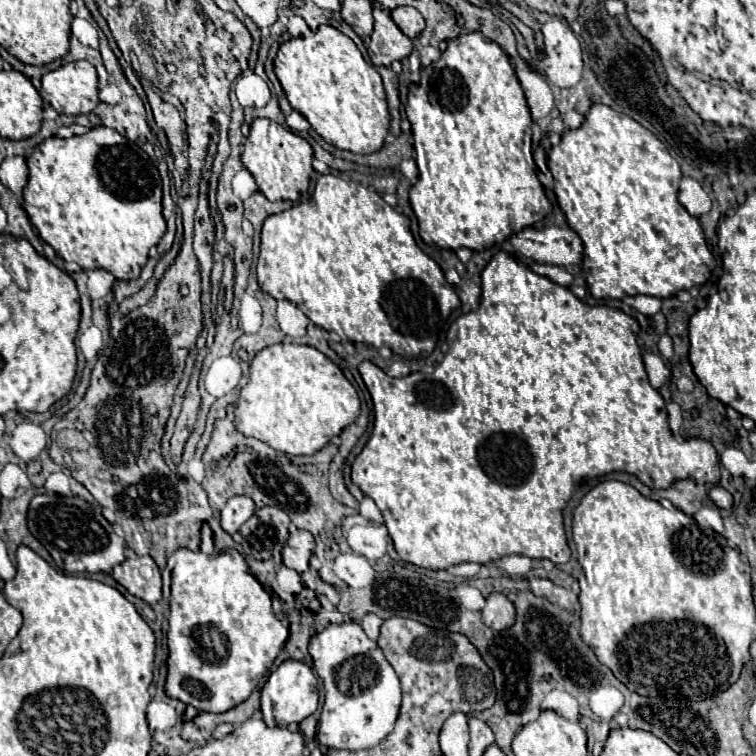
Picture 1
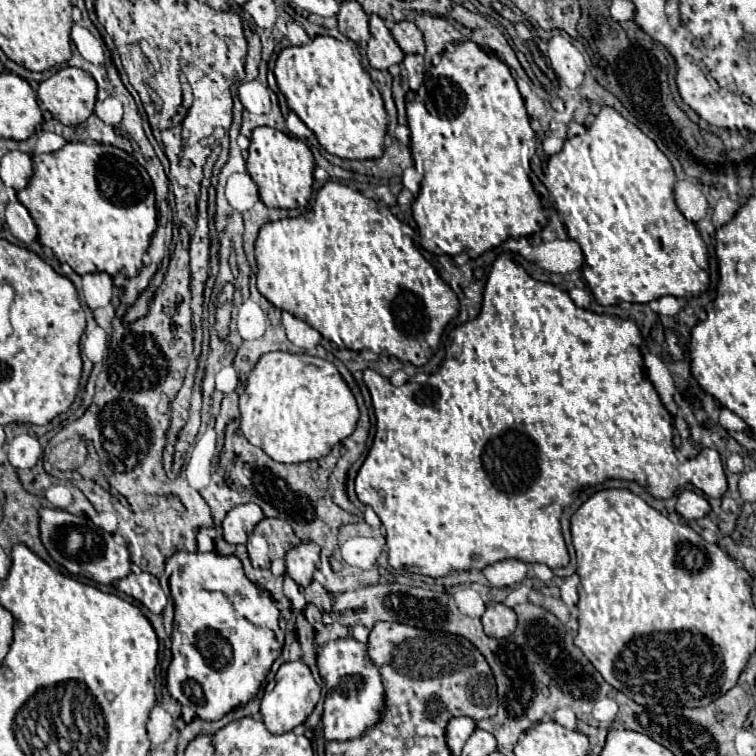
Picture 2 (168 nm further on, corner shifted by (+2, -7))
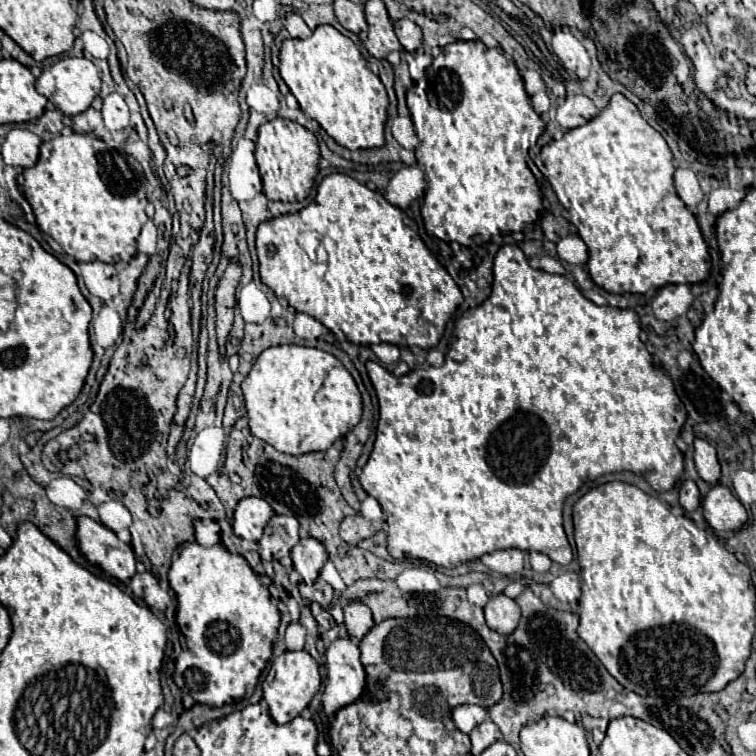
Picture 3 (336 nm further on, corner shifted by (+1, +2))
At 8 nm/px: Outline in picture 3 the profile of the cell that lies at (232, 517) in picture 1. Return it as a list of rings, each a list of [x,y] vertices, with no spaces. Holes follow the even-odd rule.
[[[256,496],[242,498],[234,510],[234,520],[232,520],[234,534],[240,538],[258,542],[266,522],[272,516],[274,516],[274,510],[270,508],[270,504],[266,500],[256,498]]]

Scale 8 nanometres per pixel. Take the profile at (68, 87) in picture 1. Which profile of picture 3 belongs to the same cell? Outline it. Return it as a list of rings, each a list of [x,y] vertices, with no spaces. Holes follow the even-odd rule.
[[[62,58],[60,62],[52,64],[48,70],[42,72],[42,76],[36,82],[36,90],[66,116],[76,116],[88,110],[92,100],[100,94],[100,74],[96,66],[86,58]]]

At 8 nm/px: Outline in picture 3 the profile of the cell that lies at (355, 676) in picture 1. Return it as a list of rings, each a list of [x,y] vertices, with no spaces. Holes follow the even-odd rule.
[[[336,638],[326,648],[326,684],[322,706],[328,716],[356,702],[366,686],[366,670],[360,662],[360,648],[352,638]]]

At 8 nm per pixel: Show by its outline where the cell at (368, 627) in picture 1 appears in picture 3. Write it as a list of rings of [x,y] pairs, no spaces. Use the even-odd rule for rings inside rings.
[[[360,602],[346,604],[346,608],[344,608],[344,624],[348,628],[348,634],[352,638],[360,640],[374,626],[370,608],[364,606],[364,604],[360,604]]]

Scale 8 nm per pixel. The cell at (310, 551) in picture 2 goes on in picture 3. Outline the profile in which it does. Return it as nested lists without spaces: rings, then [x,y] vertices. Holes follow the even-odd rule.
[[[302,538],[290,552],[294,570],[304,578],[306,584],[314,584],[314,580],[320,574],[320,568],[328,560],[326,548],[316,538]]]

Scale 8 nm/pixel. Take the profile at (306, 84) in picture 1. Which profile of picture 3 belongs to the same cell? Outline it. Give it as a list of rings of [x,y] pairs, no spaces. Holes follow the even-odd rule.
[[[318,26],[312,36],[308,38],[290,38],[284,40],[280,46],[280,76],[296,96],[300,108],[316,120],[330,138],[334,138],[340,146],[348,150],[362,150],[362,148],[378,148],[384,146],[384,124],[386,124],[386,108],[388,96],[386,88],[378,76],[374,76],[360,54],[358,46],[340,34],[334,26]]]

